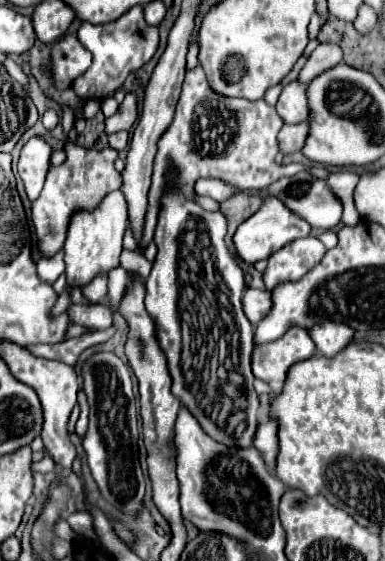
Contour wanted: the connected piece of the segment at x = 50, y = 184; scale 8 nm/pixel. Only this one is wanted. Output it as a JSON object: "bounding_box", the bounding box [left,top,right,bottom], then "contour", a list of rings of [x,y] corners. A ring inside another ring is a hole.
{"bounding_box":[32,143,122,255],"contour":[[[66,143],[64,151],[68,155],[64,165],[50,169],[42,195],[32,203],[32,223],[36,229],[38,247],[42,255],[54,255],[64,247],[68,219],[74,211],[94,209],[106,193],[116,191],[122,185],[122,175],[114,169],[114,161],[118,159],[116,149],[98,151],[98,149],[84,149],[76,143]]]}

